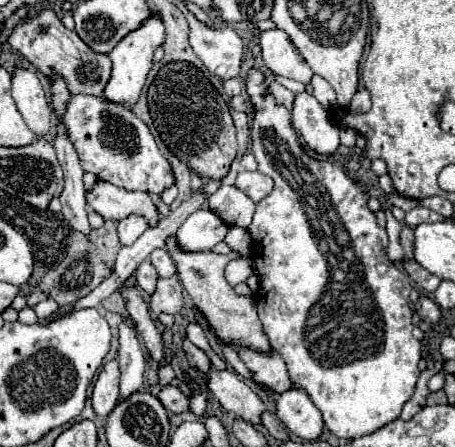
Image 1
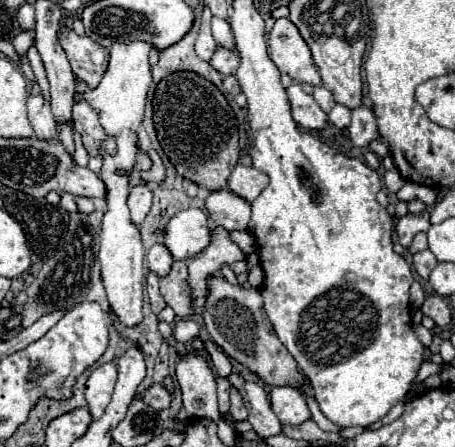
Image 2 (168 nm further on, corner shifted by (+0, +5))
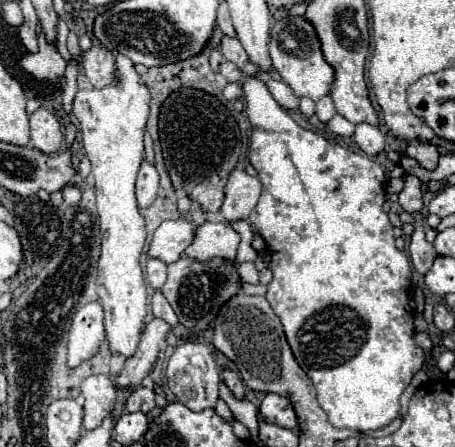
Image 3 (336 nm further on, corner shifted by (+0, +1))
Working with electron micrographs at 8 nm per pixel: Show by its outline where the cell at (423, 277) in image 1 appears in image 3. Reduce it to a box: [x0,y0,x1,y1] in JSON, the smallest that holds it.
[409,222,437,274]

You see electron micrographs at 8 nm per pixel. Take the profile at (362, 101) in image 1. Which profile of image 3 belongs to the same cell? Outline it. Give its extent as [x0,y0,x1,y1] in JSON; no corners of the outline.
[353,124,385,156]

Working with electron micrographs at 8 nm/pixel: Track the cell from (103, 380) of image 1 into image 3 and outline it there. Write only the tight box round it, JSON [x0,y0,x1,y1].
[81,374,117,430]

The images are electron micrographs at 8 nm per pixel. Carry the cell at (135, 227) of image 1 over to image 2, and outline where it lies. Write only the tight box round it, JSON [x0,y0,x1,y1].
[129,184,153,226]

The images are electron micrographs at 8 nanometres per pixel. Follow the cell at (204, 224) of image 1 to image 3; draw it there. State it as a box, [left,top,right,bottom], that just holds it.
[147,218,195,264]

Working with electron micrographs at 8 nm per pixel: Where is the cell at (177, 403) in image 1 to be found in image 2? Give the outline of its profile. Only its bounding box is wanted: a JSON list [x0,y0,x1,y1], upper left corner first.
[141,384,171,410]

